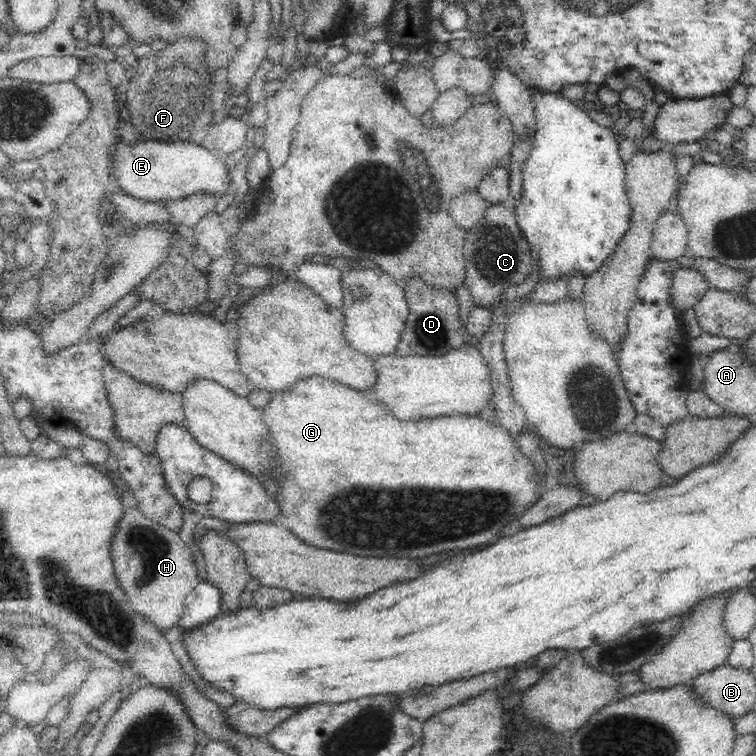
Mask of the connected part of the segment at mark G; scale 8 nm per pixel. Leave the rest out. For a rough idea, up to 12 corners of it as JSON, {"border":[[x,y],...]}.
{"border":[[320,376],[261,412],[288,530],[410,558],[540,500],[498,423]]}

